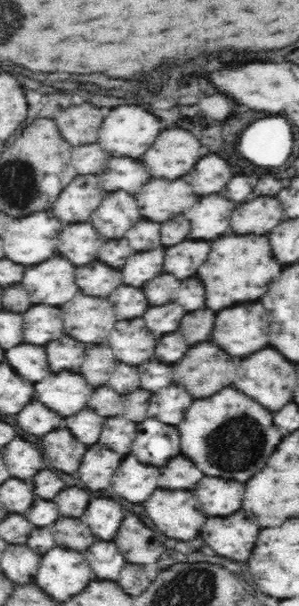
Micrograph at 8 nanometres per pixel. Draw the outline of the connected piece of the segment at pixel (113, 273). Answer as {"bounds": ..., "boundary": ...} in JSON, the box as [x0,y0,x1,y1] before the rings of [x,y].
{"bounds":[76,262,122,298],"boundary":[[[92,262],[76,268],[76,284],[88,296],[106,298],[116,286],[122,284],[122,274],[102,262]]]}

